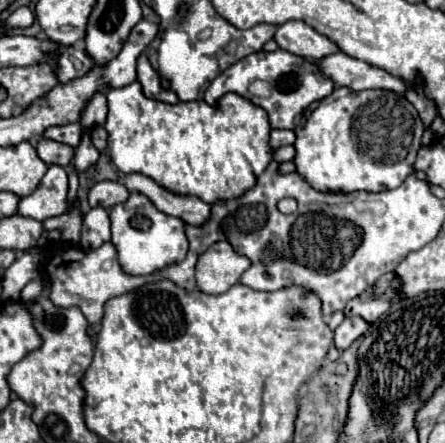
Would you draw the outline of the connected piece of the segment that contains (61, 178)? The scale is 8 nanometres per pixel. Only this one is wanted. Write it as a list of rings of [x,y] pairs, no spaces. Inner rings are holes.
[[[49,166],[41,178],[37,190],[19,200],[19,214],[35,220],[45,220],[49,216],[59,216],[65,212],[67,198],[67,172],[63,166]]]

